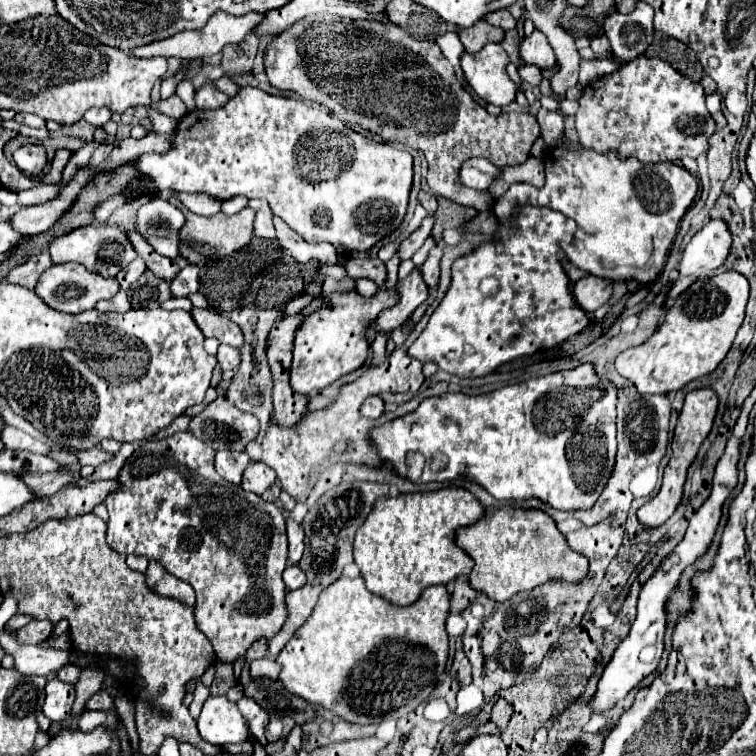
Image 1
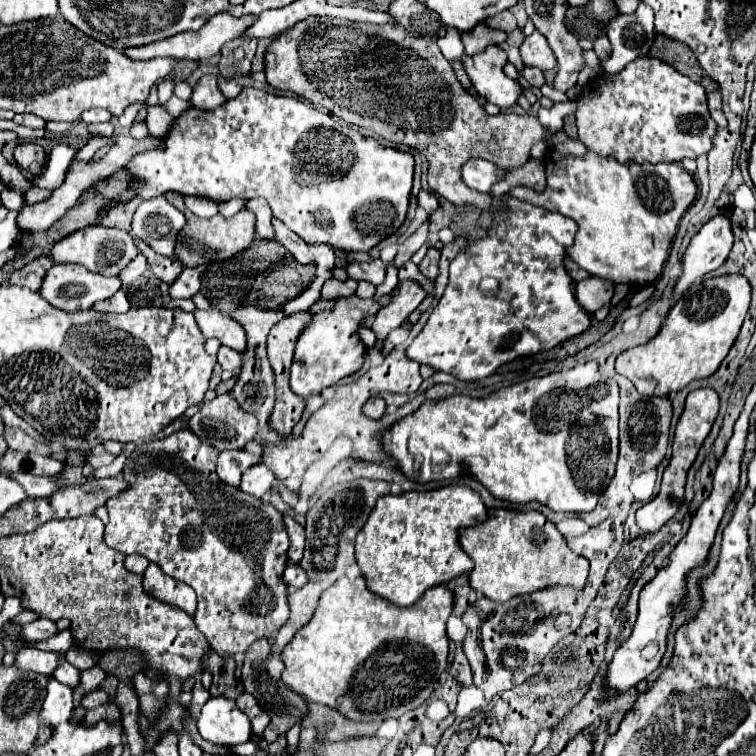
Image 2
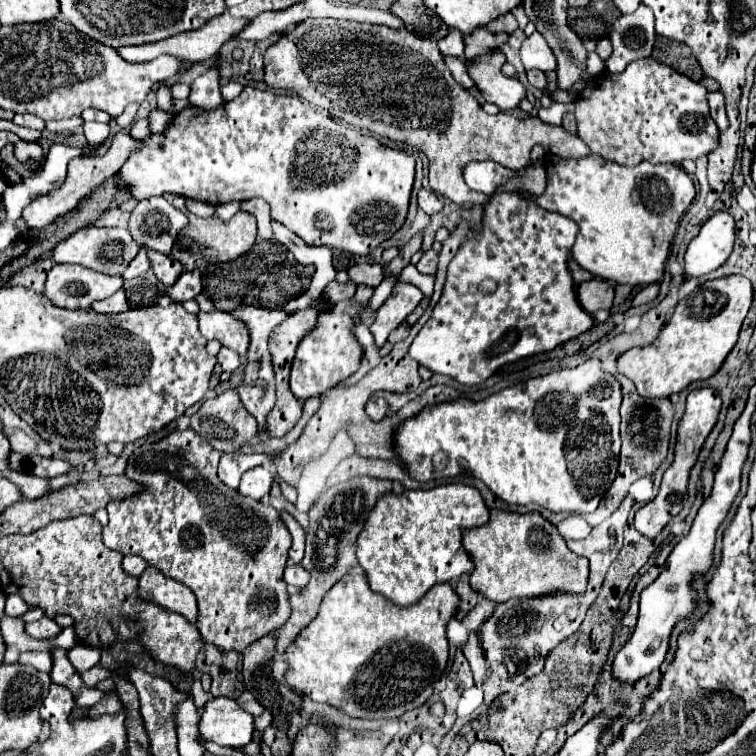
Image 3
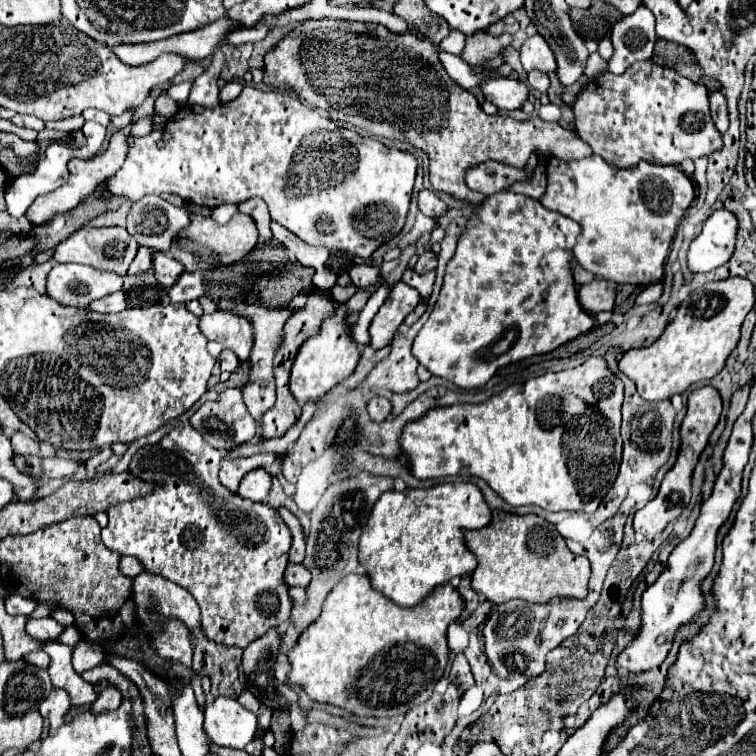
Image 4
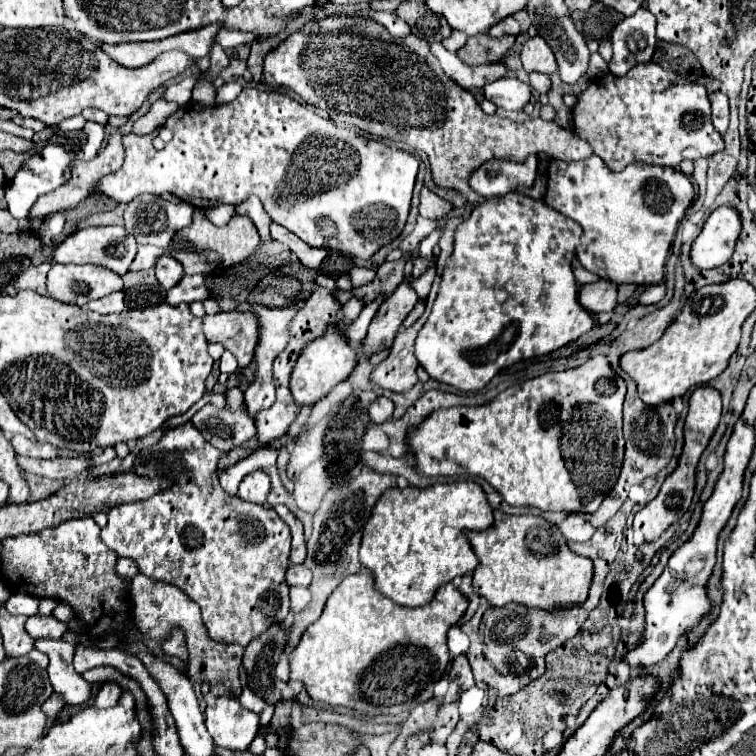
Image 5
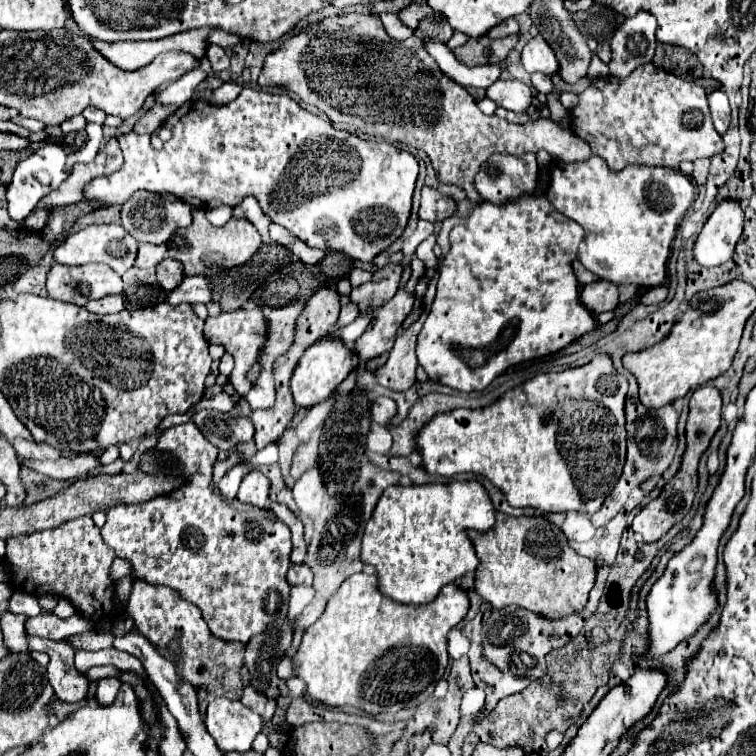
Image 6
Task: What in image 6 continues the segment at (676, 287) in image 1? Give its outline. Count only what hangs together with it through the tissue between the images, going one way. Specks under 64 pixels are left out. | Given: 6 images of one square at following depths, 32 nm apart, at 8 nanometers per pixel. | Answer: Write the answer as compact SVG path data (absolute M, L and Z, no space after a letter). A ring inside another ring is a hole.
M722 200L706 220L694 244L694 258L702 266L718 266L732 258L744 228L744 210L738 200Z

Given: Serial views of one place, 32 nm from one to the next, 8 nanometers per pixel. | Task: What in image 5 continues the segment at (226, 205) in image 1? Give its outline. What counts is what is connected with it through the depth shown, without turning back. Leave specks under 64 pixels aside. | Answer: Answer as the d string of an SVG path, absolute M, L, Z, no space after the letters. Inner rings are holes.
M218 206L218 208L214 208L214 210L208 210L206 216L208 216L208 220L210 220L212 224L224 226L224 224L228 224L228 220L234 216L234 206Z

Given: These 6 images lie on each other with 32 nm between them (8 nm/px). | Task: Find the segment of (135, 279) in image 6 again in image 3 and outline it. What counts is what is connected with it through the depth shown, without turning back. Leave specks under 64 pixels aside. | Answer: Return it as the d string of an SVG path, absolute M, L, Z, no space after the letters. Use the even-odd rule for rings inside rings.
M146 272L144 276L138 276L134 280L126 280L124 292L130 308L154 306L162 300L162 296L166 296L166 288L156 280L152 272Z

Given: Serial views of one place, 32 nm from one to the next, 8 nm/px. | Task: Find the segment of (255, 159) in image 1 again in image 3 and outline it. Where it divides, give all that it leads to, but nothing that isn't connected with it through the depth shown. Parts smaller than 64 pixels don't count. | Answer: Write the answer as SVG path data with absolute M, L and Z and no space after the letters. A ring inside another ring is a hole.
M244 86L238 98L214 110L196 106L180 110L174 114L164 134L150 134L140 142L142 146L130 154L116 174L118 188L124 188L136 200L172 192L182 198L218 206L260 196L270 204L272 218L300 236L306 244L328 246L358 256L368 256L378 244L392 238L402 228L408 214L416 168L414 156L388 148L372 136L340 130L340 122L308 108L294 96Z

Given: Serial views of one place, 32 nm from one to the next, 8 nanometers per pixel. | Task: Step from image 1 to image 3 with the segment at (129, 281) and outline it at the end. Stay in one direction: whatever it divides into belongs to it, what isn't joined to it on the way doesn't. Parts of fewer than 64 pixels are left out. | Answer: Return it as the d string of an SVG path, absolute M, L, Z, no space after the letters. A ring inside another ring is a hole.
M140 248L140 252L136 254L136 258L130 262L128 270L122 276L124 276L124 280L130 280L130 278L136 278L136 276L142 276L148 268L150 268L150 260L148 260L148 254L146 254L146 248Z

